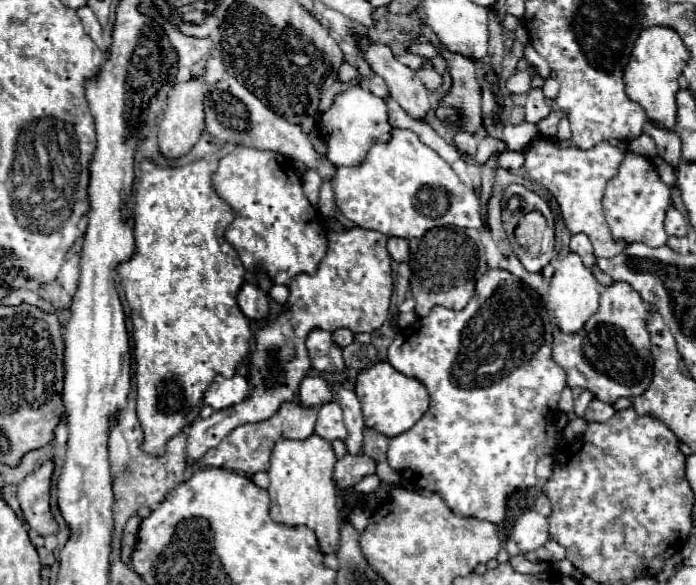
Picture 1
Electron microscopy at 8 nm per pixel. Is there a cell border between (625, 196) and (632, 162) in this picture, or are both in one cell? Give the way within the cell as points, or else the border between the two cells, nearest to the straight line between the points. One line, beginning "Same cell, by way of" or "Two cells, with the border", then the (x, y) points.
Same cell, by way of (627, 178)

